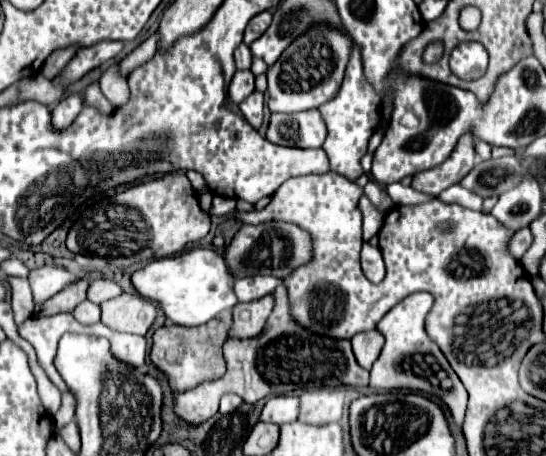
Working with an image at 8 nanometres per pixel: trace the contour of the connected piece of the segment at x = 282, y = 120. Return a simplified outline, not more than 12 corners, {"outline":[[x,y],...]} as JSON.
{"outline":[[319,110],[271,114],[267,140],[321,148],[327,128]]}

